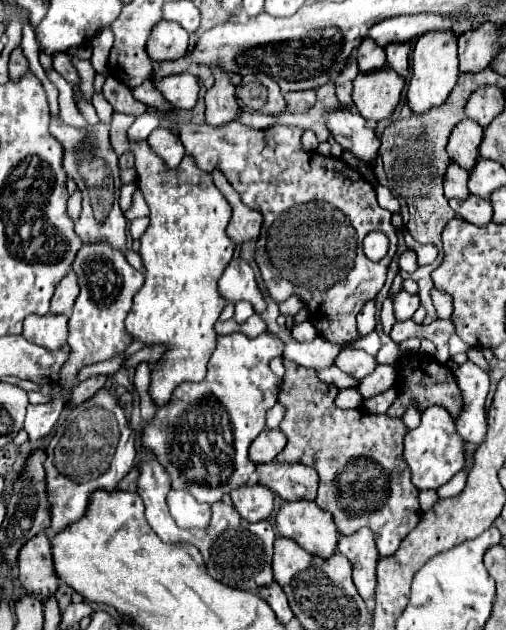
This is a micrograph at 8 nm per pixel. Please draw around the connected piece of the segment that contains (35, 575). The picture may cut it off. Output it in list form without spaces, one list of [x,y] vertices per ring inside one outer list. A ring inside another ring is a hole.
[[[45,534],[31,538],[19,552],[17,580],[37,596],[51,596],[59,588],[59,578],[53,568],[51,542]]]

